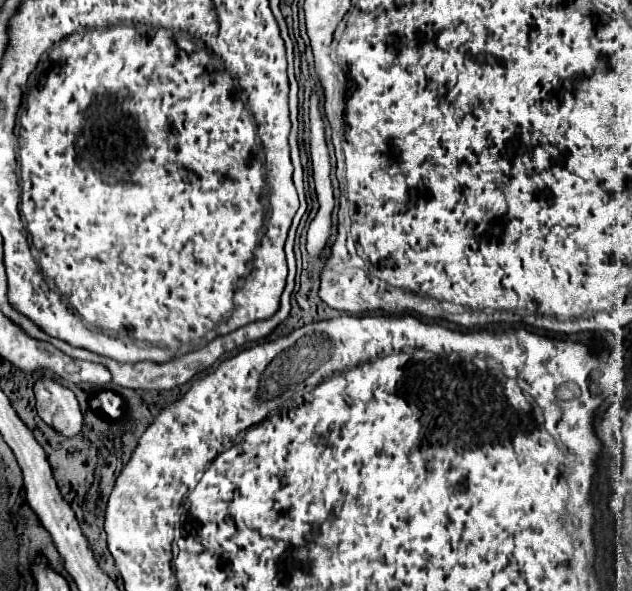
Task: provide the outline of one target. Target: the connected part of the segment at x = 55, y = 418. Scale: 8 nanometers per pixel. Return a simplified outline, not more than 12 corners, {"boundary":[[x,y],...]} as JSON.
{"boundary":[[37,378],[35,408],[67,438],[81,432],[83,414],[71,390]]}

